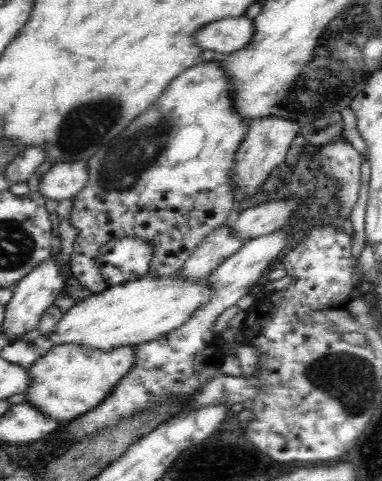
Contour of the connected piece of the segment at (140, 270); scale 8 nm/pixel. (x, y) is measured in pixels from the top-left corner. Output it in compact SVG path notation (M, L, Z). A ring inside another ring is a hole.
M128 235L112 239L98 252L94 260L98 275L102 275L102 281L111 287L146 276L156 249L150 240Z

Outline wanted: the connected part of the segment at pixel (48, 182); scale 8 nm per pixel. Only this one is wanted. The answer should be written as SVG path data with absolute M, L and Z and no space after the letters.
M87 160L58 162L41 176L38 193L46 200L71 199L86 186L88 174Z

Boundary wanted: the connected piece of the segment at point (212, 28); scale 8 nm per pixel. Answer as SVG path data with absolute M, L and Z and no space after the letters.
M247 17L221 18L204 26L196 34L201 50L214 50L217 55L243 49L253 37L253 20Z

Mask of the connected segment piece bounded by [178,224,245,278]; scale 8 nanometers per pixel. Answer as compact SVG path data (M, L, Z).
M225 224L210 233L194 253L190 254L188 260L184 261L178 271L181 278L206 278L245 243L233 232L231 224Z

